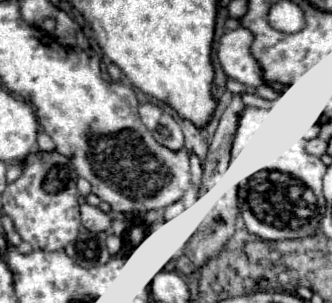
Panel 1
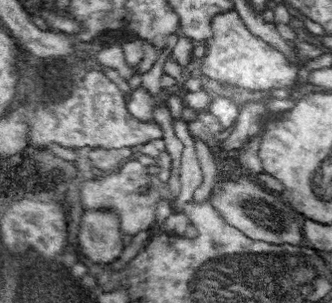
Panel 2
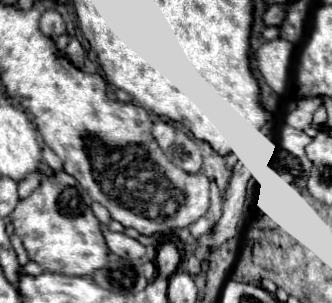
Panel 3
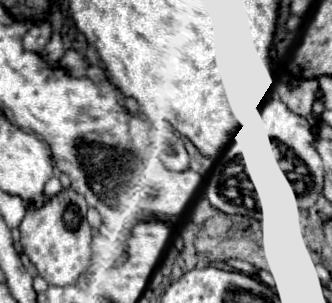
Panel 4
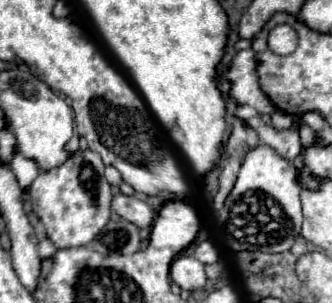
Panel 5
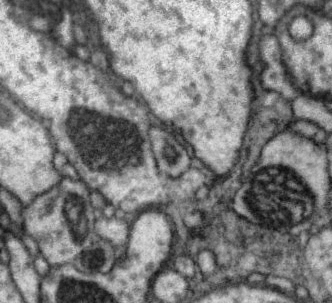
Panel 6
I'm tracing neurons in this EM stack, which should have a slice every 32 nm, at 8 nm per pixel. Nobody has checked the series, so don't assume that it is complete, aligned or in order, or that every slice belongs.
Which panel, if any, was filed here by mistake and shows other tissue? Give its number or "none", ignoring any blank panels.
2

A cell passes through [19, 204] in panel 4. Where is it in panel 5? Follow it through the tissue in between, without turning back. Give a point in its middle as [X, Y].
[26, 168]

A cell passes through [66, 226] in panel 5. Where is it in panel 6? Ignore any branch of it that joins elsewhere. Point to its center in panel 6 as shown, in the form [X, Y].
[62, 221]

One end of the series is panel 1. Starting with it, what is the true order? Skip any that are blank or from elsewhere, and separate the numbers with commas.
1, 3, 4, 5, 6

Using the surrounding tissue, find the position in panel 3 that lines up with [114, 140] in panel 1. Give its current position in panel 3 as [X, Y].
[121, 158]

